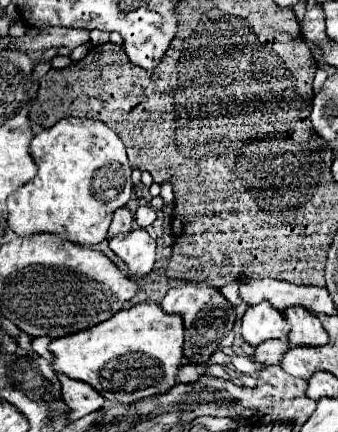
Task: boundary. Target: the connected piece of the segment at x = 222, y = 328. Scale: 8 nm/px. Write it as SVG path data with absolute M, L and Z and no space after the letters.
M180 280L174 288L168 290L164 300L160 302L164 312L180 314L184 318L186 338L184 338L184 356L194 362L206 362L210 354L218 348L220 340L234 328L236 316L234 306L220 294L220 290L208 282L190 282Z

